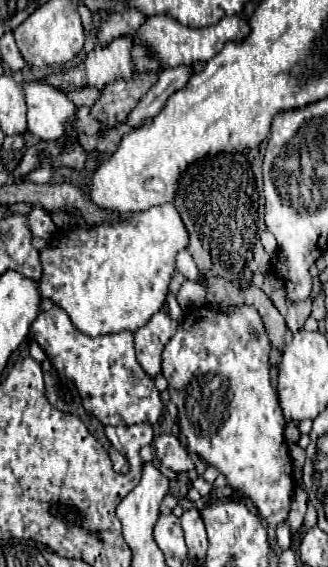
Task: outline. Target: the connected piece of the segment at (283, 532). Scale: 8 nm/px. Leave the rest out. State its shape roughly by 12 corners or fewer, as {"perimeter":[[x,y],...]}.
{"perimeter":[[288,521],[276,527],[278,545],[282,551],[292,547],[292,533]]}

